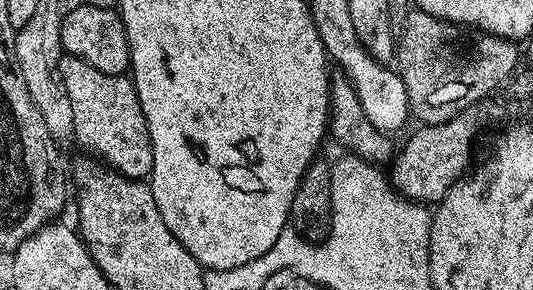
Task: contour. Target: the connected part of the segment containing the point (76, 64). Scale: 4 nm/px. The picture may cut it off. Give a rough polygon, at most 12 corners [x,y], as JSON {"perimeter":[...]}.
{"perimeter":[[63,54],[74,141],[126,178],[153,148],[130,77]]}

